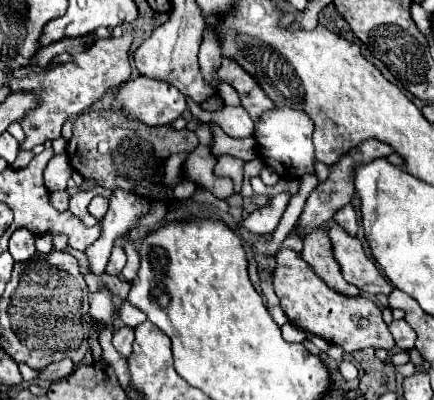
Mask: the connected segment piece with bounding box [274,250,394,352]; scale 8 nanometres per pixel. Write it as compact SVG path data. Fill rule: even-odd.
M278 250L276 254L278 266L274 272L274 290L280 298L280 306L288 320L306 332L318 334L326 342L340 344L346 352L362 350L362 348L394 348L394 338L388 332L388 326L382 320L382 310L374 300L366 296L344 296L332 290L314 268L302 260L296 250Z

